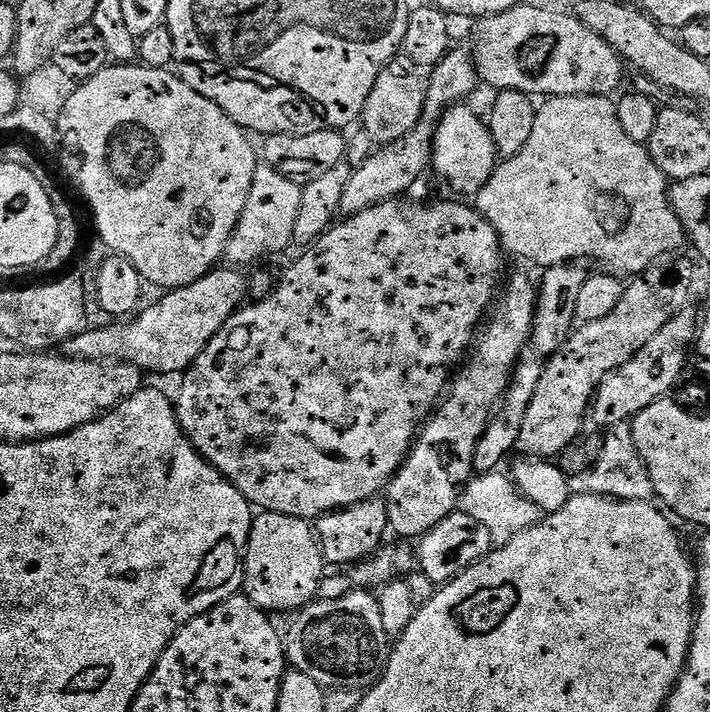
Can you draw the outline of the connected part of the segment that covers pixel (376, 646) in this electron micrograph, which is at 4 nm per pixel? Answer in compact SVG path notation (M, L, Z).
M368 590L351 591L337 600L320 598L309 604L295 617L296 625L286 636L287 663L310 680L319 681L320 672L325 672L328 677L322 684L328 690L336 684L332 676L345 676L352 684L367 685L381 675L390 655L390 637L383 625L379 599Z

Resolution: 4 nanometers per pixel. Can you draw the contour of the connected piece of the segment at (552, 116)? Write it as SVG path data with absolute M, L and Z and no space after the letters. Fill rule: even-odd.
M549 96L536 109L536 117L534 118L534 130L530 130L530 138L526 142L526 146L522 146L522 150L518 150L513 156L507 157L497 167L496 172L488 185L474 197L474 207L476 211L483 214L489 222L494 226L494 230L500 236L500 243L509 253L517 252L524 260L533 260L536 264L541 264L544 268L556 270L560 263L568 263L578 258L586 258L589 256L595 259L599 269L607 276L618 277L623 280L630 280L639 277L646 269L652 267L656 263L661 263L667 258L677 255L678 250L682 249L684 244L687 245L687 232L681 224L676 211L668 201L668 189L670 181L665 174L656 166L647 147L638 142L634 142L634 138L630 138L630 134L626 134L626 130L622 128L622 122L618 120L616 113L616 104L606 96ZM628 187L630 191L636 195L636 229L628 232L625 236L620 236L630 228L630 222L626 218L614 219L609 228L604 225L604 216L600 213L600 199L603 198L604 192L616 192L619 188Z

